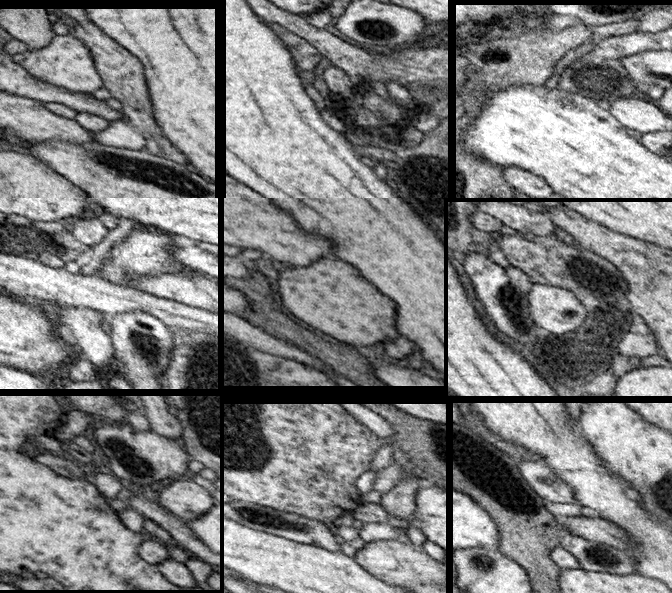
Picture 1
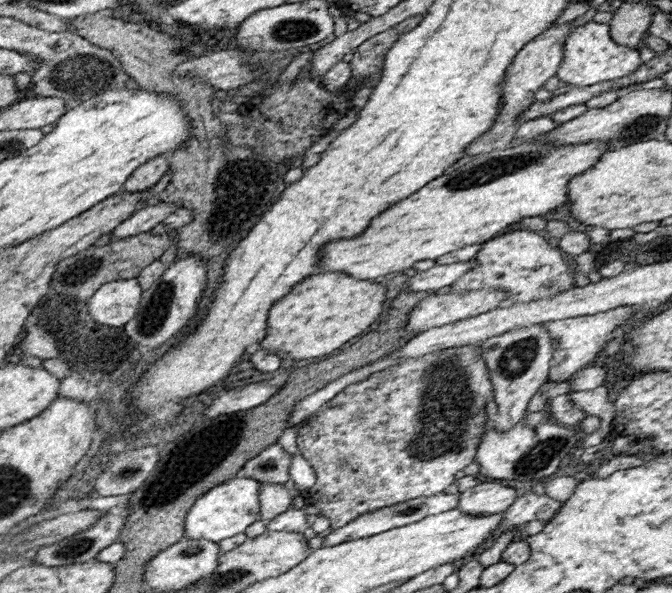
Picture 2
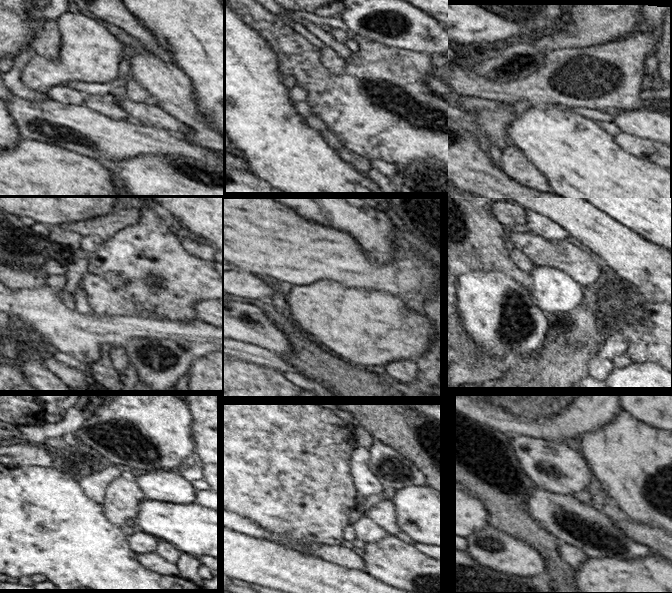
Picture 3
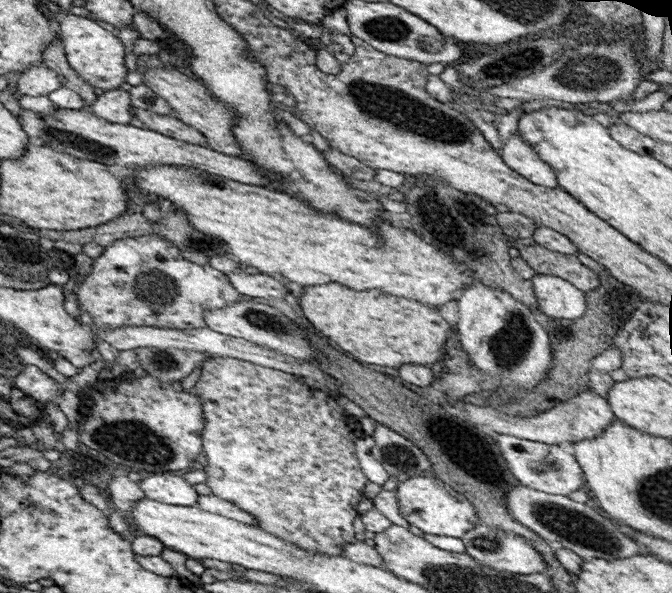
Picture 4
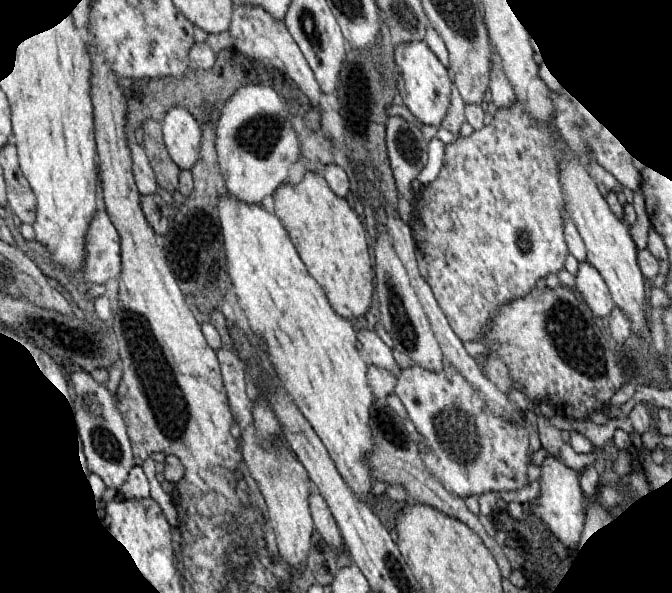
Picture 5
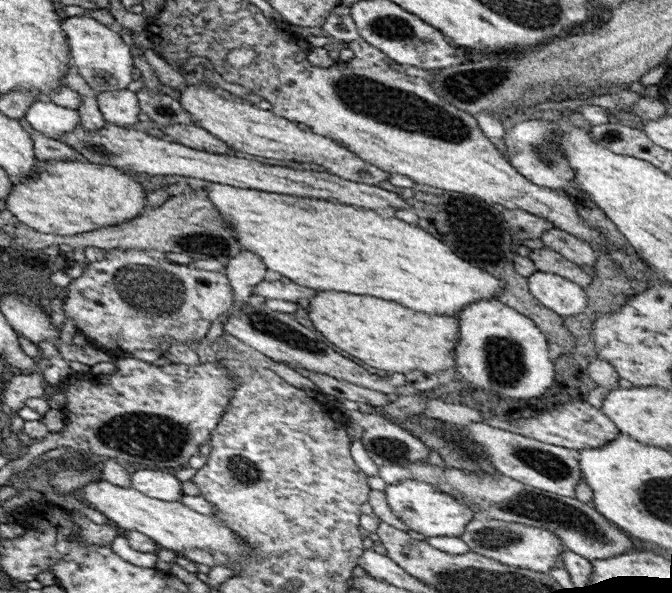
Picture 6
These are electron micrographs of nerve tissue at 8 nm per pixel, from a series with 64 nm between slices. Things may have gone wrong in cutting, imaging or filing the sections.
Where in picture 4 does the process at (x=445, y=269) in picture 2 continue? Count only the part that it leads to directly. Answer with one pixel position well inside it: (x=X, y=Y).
(x=259, y=285)

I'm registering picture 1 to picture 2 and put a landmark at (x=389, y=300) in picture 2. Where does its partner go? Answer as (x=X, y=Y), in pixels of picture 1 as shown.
(x=277, y=290)

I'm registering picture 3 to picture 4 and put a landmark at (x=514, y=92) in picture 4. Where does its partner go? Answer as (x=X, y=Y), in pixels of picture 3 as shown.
(x=512, y=97)

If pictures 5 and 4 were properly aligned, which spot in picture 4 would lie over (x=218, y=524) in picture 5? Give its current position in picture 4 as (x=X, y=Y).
(x=254, y=54)

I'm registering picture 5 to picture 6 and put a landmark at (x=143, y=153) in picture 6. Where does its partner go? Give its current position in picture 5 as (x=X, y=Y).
(x=366, y=535)

